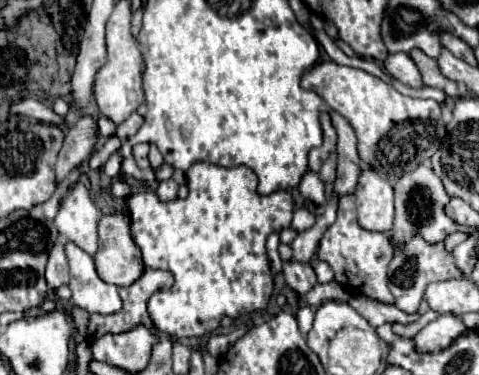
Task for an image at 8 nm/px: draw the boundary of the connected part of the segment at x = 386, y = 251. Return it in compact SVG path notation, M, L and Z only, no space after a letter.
M342 194L340 206L338 206L338 218L336 222L324 232L320 244L318 244L318 258L328 262L334 270L334 280L342 284L358 284L358 290L382 304L394 304L394 296L386 284L386 270L394 256L392 242L382 232L370 232L358 226L356 222L356 204L354 194Z

